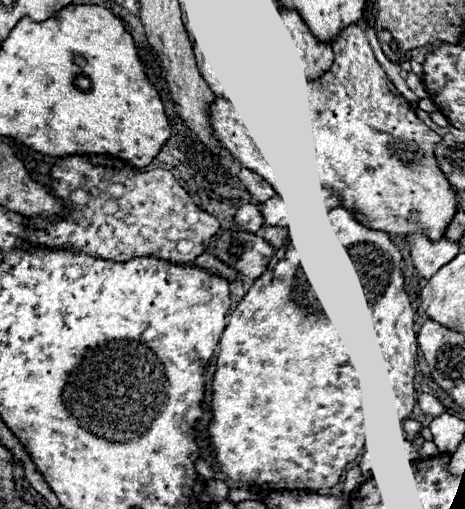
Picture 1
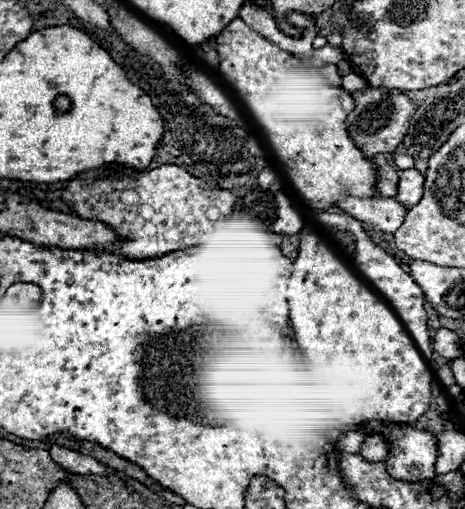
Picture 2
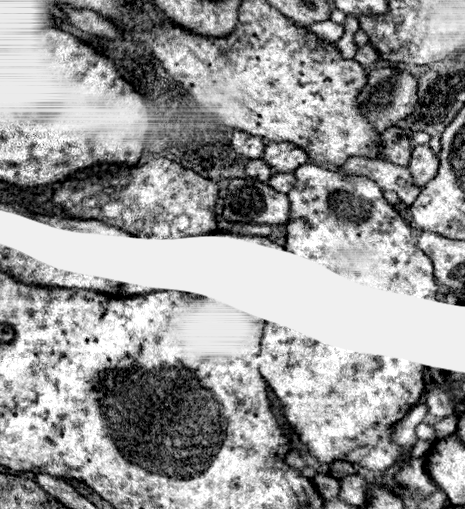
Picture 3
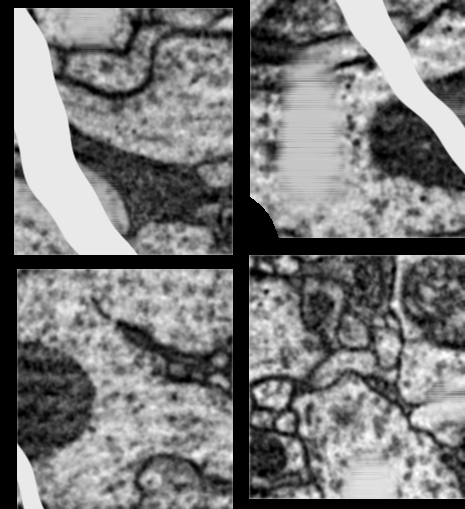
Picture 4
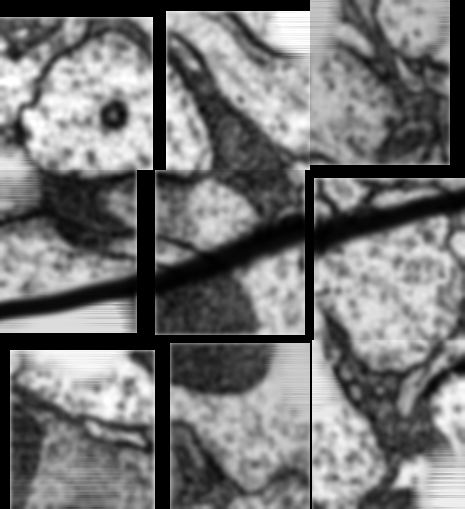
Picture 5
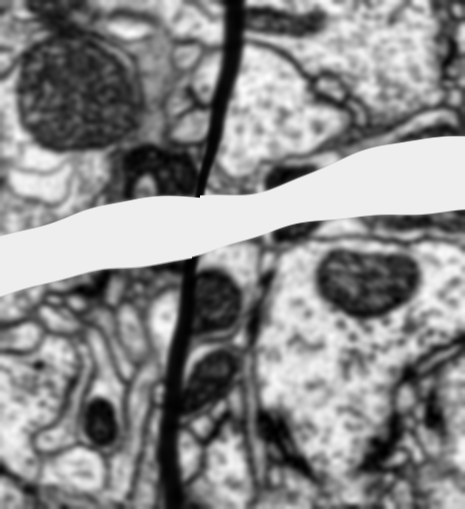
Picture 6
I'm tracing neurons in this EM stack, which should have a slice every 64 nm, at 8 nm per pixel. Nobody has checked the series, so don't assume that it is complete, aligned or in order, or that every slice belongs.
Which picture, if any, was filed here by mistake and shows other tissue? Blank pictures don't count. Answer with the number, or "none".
6

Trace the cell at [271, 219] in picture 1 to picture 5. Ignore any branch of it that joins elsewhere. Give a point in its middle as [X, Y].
[344, 191]

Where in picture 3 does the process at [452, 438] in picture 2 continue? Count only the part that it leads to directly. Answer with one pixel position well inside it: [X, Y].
[429, 507]

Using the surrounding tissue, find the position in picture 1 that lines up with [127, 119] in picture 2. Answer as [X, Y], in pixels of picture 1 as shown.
[137, 115]

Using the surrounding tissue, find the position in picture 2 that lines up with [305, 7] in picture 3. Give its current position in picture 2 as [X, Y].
[288, 34]

